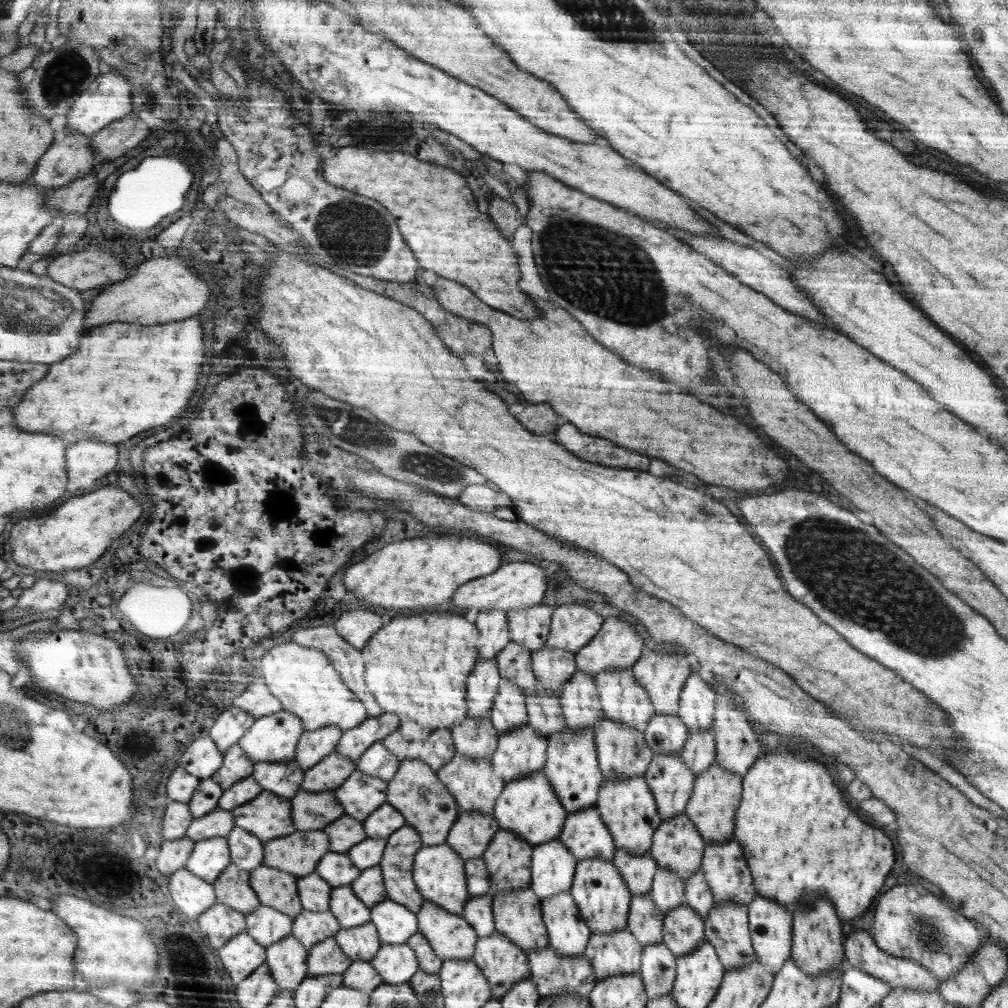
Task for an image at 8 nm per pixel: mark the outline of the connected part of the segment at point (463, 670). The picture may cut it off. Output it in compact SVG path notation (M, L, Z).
M422 614L412 618L394 618L390 624L380 628L372 636L366 648L362 648L362 658L365 661L365 679L368 688L378 694L378 703L382 702L384 713L392 714L400 720L400 734L410 740L426 738L434 730L448 728L467 718L466 678L474 670L477 662L478 639L480 638L478 626L470 624L462 616L454 614Z

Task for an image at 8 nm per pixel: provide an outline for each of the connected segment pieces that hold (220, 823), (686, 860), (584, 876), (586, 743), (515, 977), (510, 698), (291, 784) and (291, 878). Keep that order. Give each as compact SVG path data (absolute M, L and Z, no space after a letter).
M218 807L204 818L196 818L190 826L187 836L194 838L197 842L218 838L218 836L229 836L236 829L235 814L232 810L224 810Z
M683 813L669 822L662 822L653 837L652 858L657 868L676 874L686 882L701 870L705 840Z
M590 858L577 862L576 876L569 892L573 895L578 912L582 914L582 920L592 933L618 932L627 928L632 894L622 876L618 874L618 868L614 866L613 860L604 862L600 858Z
M564 728L558 734L548 738L548 760L545 762L544 772L554 788L554 794L561 800L567 815L580 813L584 808L592 808L600 797L602 774L597 760L596 746L592 728L584 730L568 730Z
M498 932L477 941L471 960L481 968L493 987L494 1000L504 998L504 994L509 993L516 982L531 976L525 951Z
M501 680L489 720L499 735L529 722L525 698L516 683Z
M296 758L288 762L255 762L251 776L263 790L289 800L301 790L304 770Z
M260 864L249 872L250 886L264 906L282 911L282 914L295 918L304 912L301 898L297 890L297 877L290 872Z

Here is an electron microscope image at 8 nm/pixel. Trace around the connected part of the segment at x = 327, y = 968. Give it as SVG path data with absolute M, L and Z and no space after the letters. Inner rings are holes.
M332 937L310 948L308 964L308 976L324 976L324 973L344 973L353 959L342 952L337 939Z

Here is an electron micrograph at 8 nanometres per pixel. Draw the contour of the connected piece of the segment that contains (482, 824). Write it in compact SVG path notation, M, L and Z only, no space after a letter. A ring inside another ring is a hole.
M460 813L458 822L449 831L447 842L466 863L472 858L480 858L486 852L498 830L500 826L493 814Z

